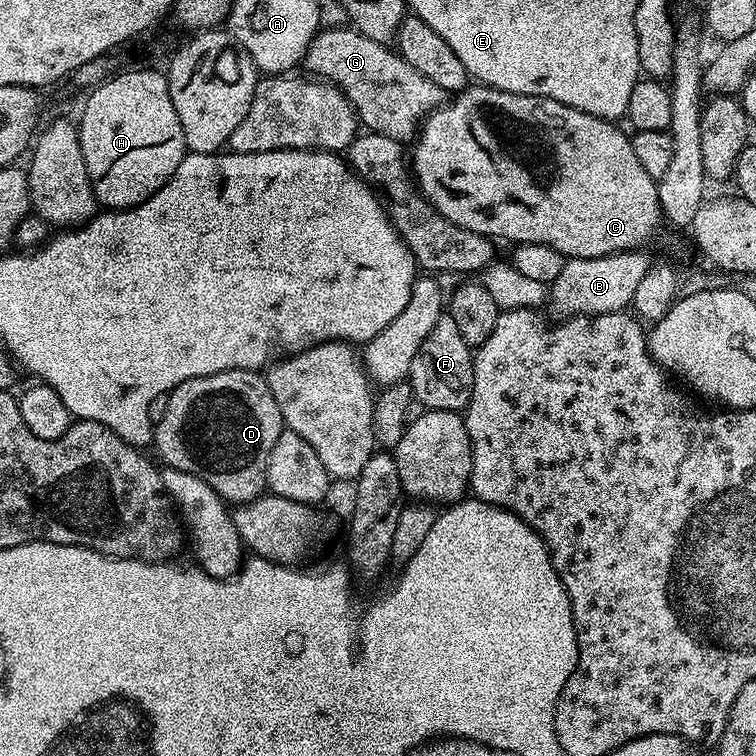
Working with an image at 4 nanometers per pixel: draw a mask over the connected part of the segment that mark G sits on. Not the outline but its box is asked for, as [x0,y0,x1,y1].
[302,26,446,142]

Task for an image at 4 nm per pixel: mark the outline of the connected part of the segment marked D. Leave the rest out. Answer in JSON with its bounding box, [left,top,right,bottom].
[154,370,285,505]

